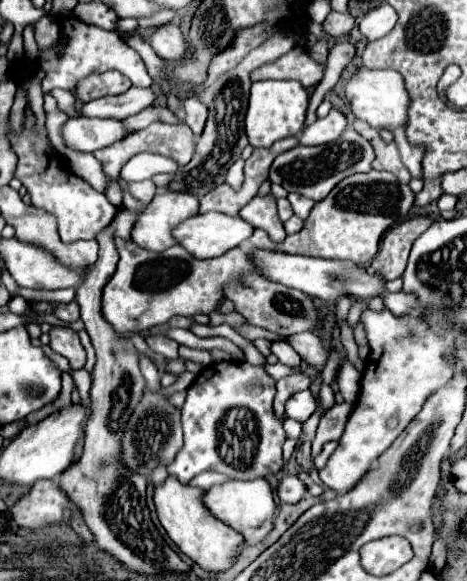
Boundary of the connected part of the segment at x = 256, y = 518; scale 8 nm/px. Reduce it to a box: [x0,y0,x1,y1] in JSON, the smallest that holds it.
[206,478,276,546]

